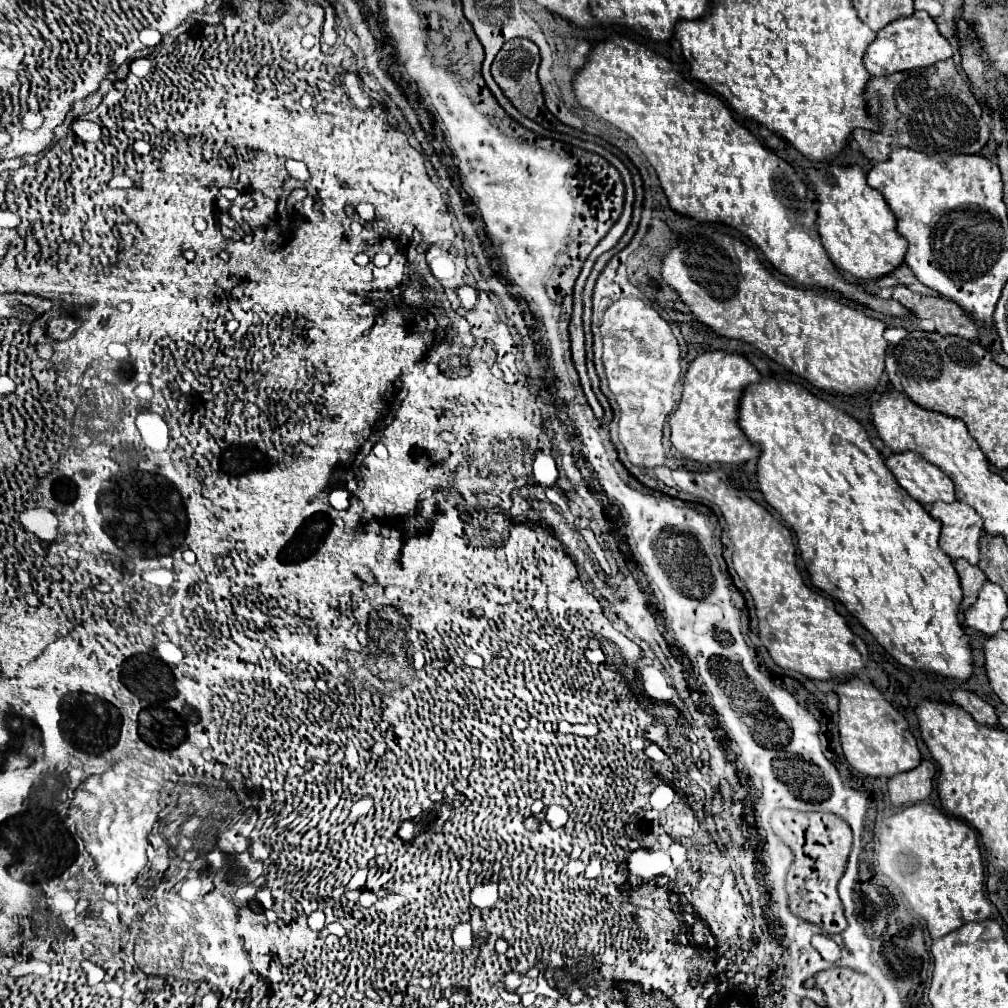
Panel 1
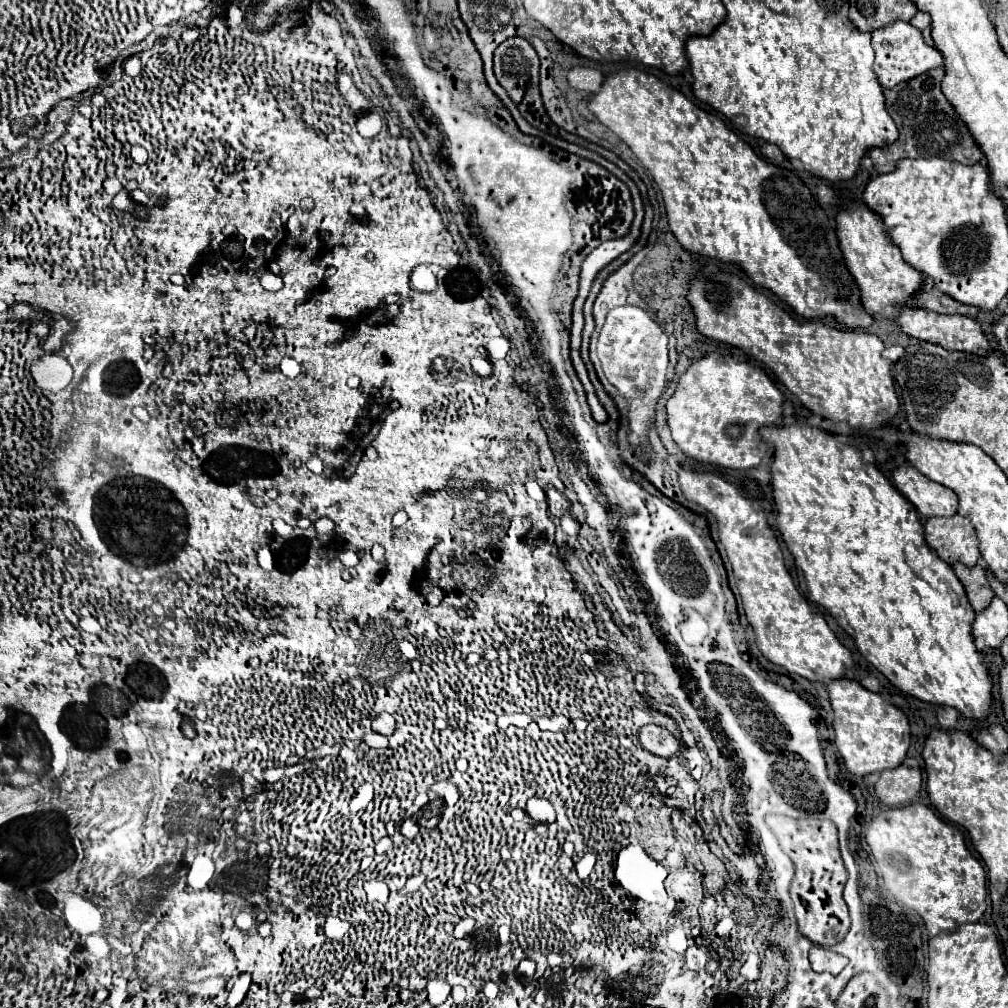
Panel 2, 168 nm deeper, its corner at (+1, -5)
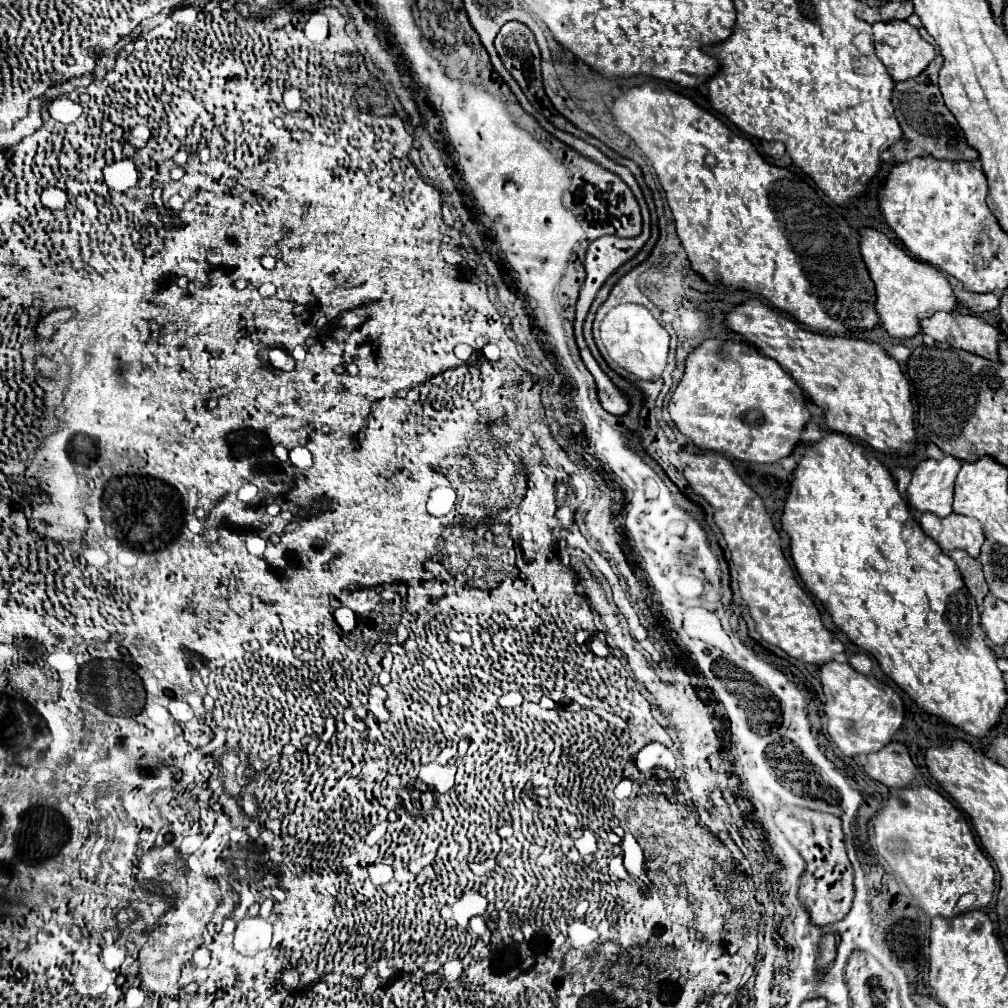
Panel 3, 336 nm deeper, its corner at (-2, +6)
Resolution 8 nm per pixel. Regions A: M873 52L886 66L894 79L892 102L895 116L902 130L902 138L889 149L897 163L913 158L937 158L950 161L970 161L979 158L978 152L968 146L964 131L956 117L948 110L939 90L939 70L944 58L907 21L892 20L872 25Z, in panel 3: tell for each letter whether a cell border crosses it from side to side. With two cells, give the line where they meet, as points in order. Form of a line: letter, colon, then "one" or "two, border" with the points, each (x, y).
A: two, border (938, 52), (919, 74), (895, 83)

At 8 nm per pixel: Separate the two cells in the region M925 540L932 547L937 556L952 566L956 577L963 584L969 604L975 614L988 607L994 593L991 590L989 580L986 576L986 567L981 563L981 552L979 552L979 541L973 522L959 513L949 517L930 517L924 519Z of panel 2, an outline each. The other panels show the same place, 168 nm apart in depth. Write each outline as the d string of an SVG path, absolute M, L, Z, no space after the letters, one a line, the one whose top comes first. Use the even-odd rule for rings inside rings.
M959 513L949 517L924 519L925 540L949 566L962 563L975 567L981 563L979 541L973 522Z
M954 563L952 568L956 577L963 584L969 604L971 604L975 614L988 607L994 593L991 590L986 576L986 567L983 563L978 563L975 567L966 567L962 563Z

